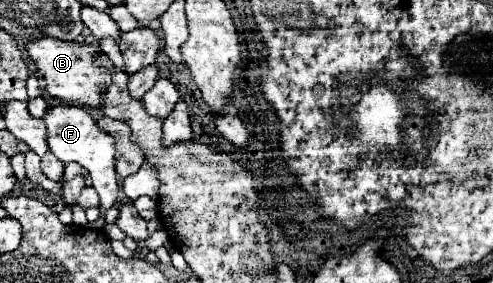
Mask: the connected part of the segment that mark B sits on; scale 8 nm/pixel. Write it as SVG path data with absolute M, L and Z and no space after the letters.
M36 38L26 40L24 48L28 50L28 60L36 64L38 74L46 80L46 90L50 96L66 100L68 104L102 108L102 88L106 88L110 82L112 60L106 54L98 52L96 44L76 44L58 38Z

